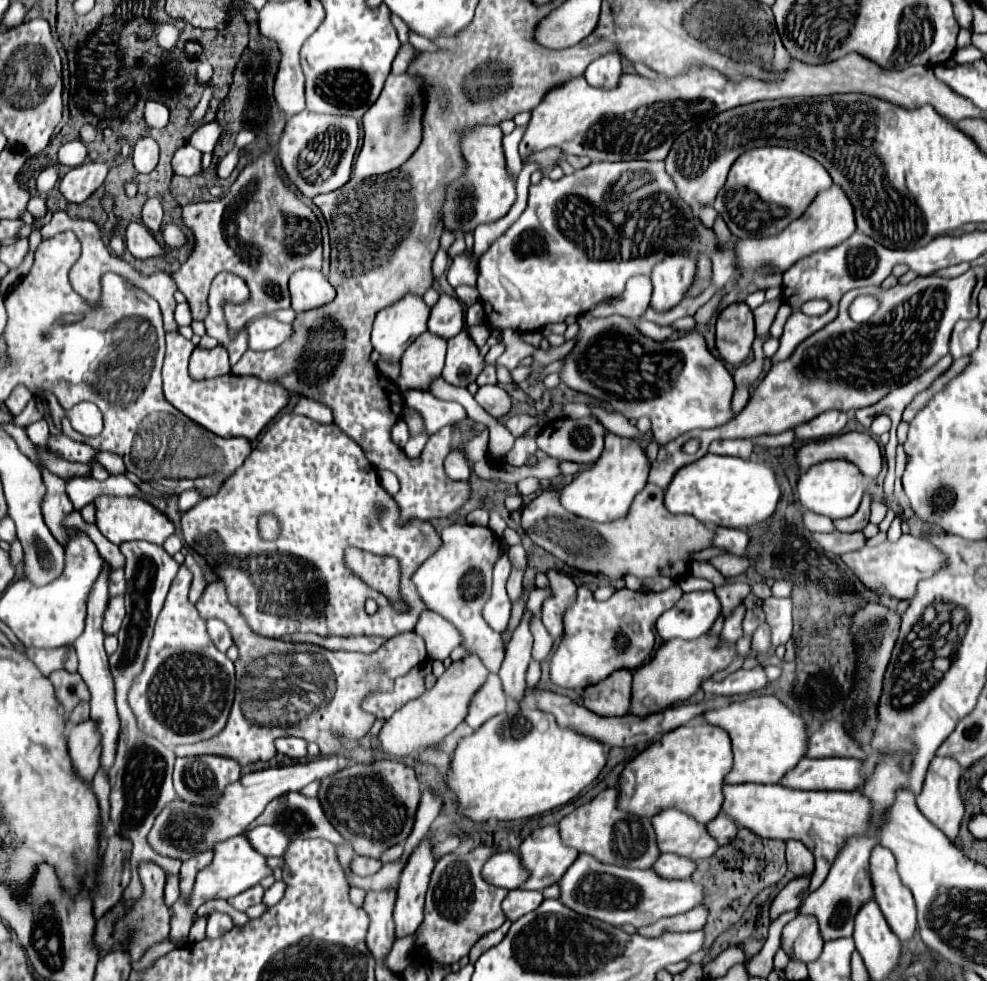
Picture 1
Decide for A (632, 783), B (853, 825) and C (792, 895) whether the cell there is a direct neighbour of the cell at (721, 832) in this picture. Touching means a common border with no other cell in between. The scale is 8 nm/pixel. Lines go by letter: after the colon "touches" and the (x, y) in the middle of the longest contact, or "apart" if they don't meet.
A: touches (713, 817)
B: touches (731, 817)
C: apart

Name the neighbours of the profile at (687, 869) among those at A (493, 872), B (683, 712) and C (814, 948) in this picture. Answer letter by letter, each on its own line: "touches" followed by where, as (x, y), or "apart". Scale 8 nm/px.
A: apart
B: apart
C: apart

